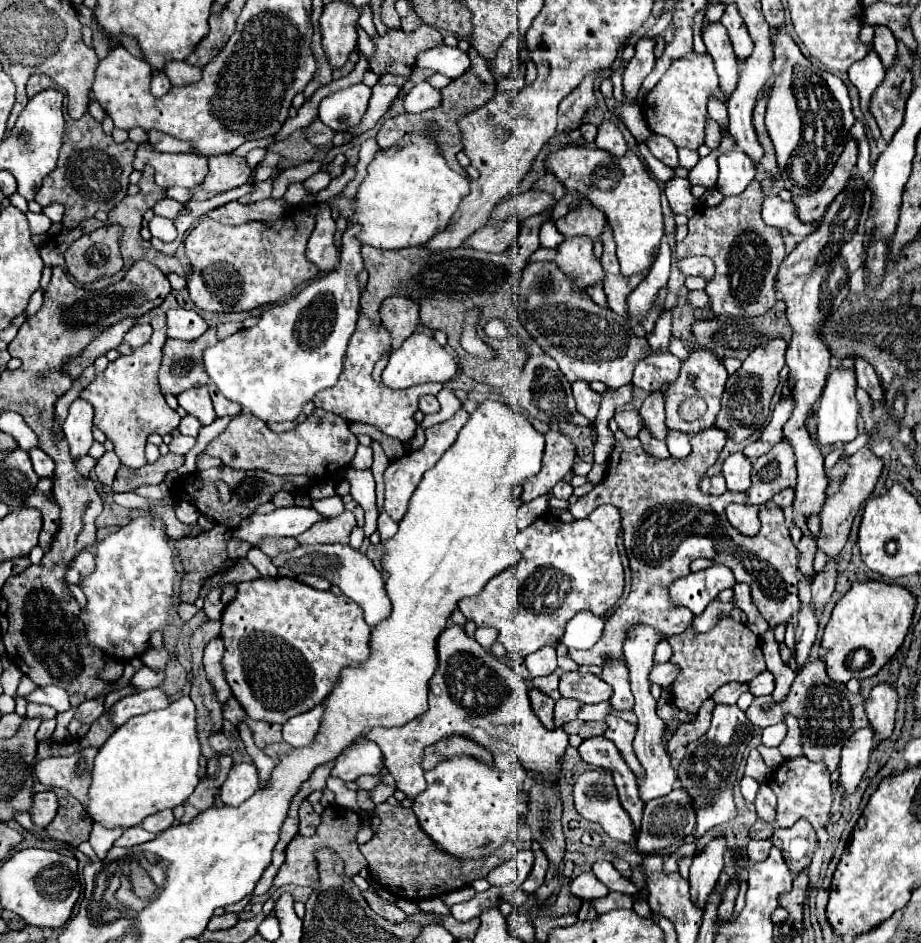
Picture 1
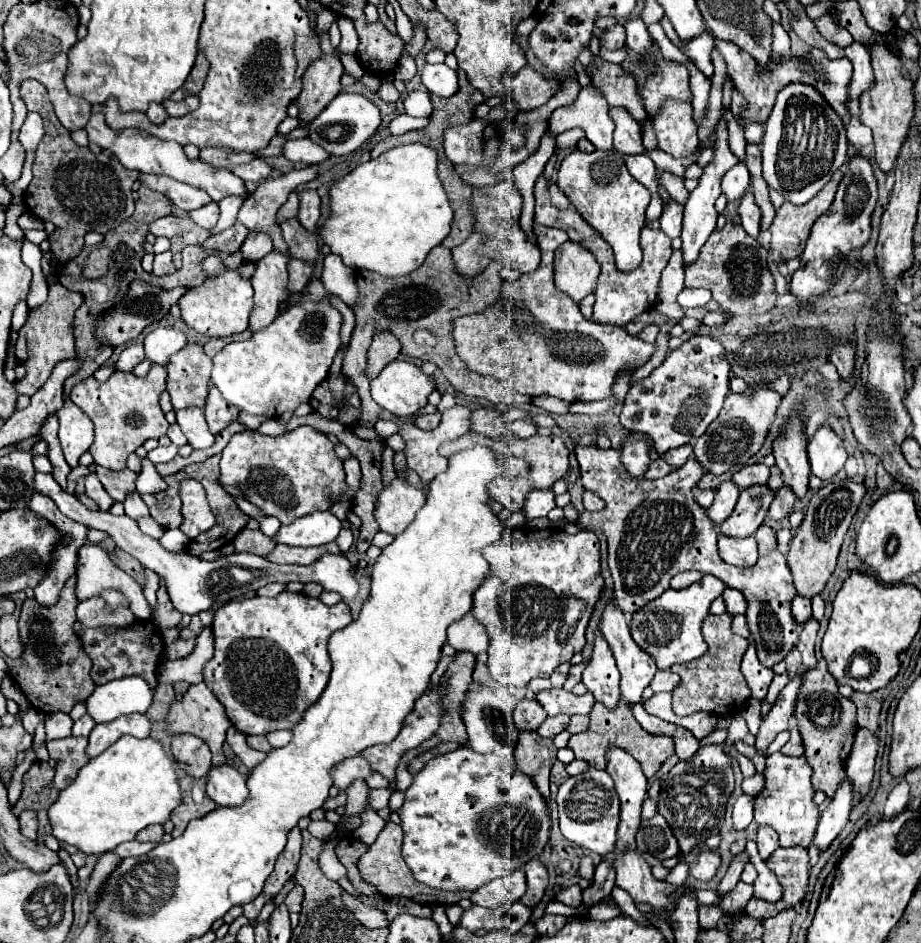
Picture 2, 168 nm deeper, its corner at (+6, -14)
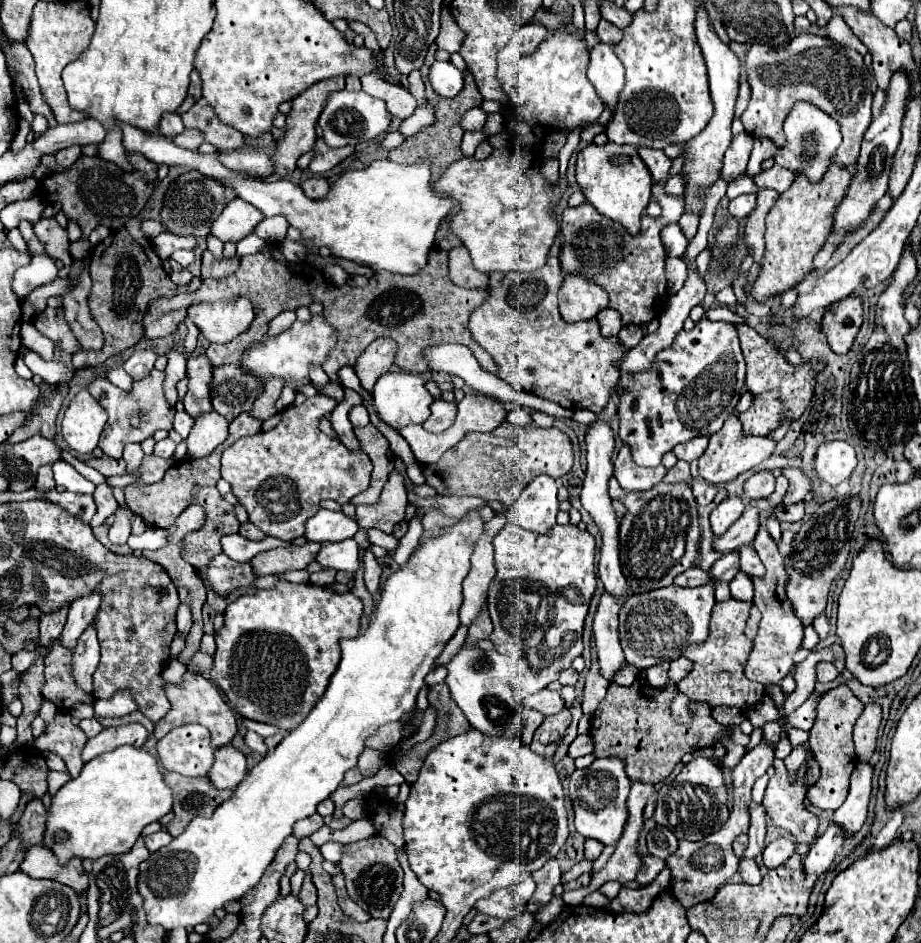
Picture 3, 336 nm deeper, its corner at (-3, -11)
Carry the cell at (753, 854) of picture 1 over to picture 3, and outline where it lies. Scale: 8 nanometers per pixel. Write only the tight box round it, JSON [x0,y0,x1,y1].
[738,858,762,884]

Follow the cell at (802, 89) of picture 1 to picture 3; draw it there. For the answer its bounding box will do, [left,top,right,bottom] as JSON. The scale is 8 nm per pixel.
[774,102,842,182]

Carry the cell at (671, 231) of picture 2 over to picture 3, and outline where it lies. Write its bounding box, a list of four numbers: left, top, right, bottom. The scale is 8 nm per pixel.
[662,224,688,256]

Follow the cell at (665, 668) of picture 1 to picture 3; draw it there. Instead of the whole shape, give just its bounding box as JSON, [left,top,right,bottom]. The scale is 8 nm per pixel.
[668,656,692,682]

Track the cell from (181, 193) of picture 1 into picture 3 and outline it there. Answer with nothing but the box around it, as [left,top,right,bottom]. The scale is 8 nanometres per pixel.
[212,198,264,242]

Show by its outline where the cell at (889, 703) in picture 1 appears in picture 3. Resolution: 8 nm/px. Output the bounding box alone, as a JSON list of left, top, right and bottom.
[830,762,872,838]

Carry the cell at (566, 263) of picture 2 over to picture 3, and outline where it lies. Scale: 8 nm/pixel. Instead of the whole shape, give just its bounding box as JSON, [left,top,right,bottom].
[558,274,608,324]

